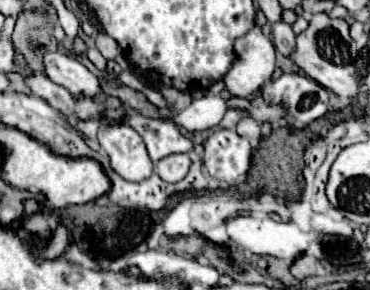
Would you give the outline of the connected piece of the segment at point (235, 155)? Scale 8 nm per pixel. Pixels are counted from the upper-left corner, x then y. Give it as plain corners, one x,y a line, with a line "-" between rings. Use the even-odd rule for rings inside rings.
217,129
203,147
203,163
211,177
235,181
249,171
253,149
247,139
239,137
235,131

